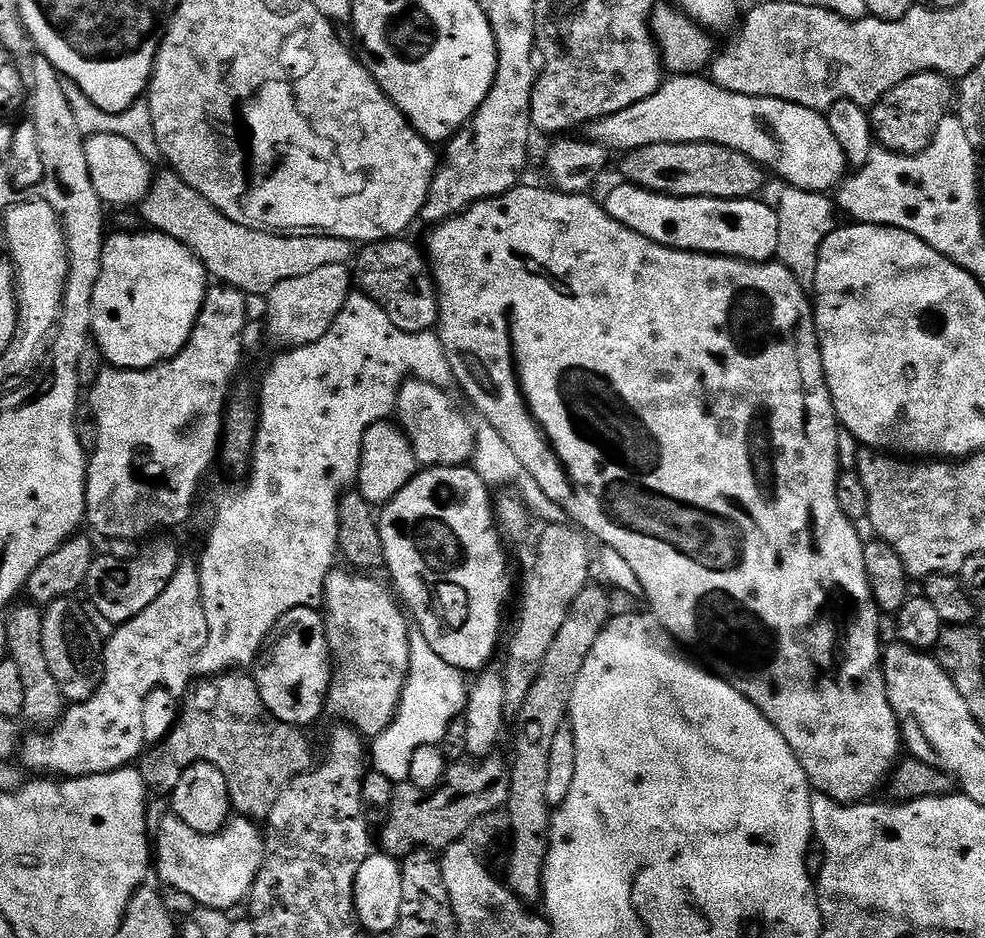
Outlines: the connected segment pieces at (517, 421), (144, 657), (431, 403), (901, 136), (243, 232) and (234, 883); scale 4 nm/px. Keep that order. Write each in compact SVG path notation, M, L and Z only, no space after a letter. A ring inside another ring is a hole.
M517 186L517 187L515 187L515 188L512 188L512 189L511 189L511 190L509 190L509 192L507 192L507 193L506 193L506 194L502 194L502 195L501 195L501 196L495 196L495 197L494 197L494 198L490 198L490 199L489 199L489 200L479 200L479 202L477 202L477 204L472 204L472 205L471 205L471 206L469 206L469 207L468 207L468 209L467 209L467 210L465 210L465 212L464 212L464 213L462 213L462 214L461 214L461 215L459 215L459 216L452 216L452 217L450 217L450 218L449 218L449 219L448 219L448 220L444 220L444 221L443 221L443 222L441 222L441 223L440 223L440 224L437 224L437 225L435 225L435 227L433 227L433 228L432 228L432 229L431 229L431 231L429 231L429 232L432 232L432 233L430 233L430 234L429 234L429 236L428 236L428 248L427 248L427 247L426 247L426 259L427 259L427 261L428 261L428 263L429 263L429 265L430 265L430 267L431 267L431 269L432 269L432 279L433 279L433 280L435 280L435 282L436 282L436 291L437 291L437 293L438 293L438 295L439 295L439 298L440 298L440 318L439 318L439 321L438 321L438 335L439 335L439 338L440 338L440 341L441 341L441 342L442 342L442 346L443 346L443 347L444 347L444 351L445 351L445 352L447 352L447 353L448 353L448 355L449 355L449 357L451 357L451 359L452 359L452 360L453 360L453 361L456 361L456 362L459 362L459 360L464 360L464 364L465 364L465 366L466 366L466 367L468 367L468 368L469 368L469 370L470 370L470 371L472 371L472 376L473 376L473 378L474 378L474 379L476 379L476 380L464 380L464 381L462 381L462 382L461 382L461 384L460 384L460 388L461 388L461 390L462 390L462 391L464 391L464 392L465 392L465 394L466 394L466 395L468 395L468 396L469 396L469 398L470 398L470 399L472 399L472 404L473 404L473 406L474 406L474 407L476 407L476 408L477 408L477 410L478 410L478 411L480 411L480 412L481 412L481 414L482 414L482 415L484 415L484 417L483 417L483 419L484 419L484 420L485 420L485 421L487 421L487 423L490 423L490 424L492 424L492 425L493 425L493 426L494 426L494 430L498 430L498 434L502 434L502 435L503 435L503 436L504 436L504 440L505 440L505 442L506 442L506 443L508 443L508 444L509 444L509 446L510 446L510 447L512 447L512 448L513 448L513 449L514 449L514 451L515 451L515 452L516 452L516 453L517 453L517 454L518 454L518 455L519 455L519 456L520 456L520 458L521 458L521 460L523 460L523 461L525 461L525 462L527 462L527 463L528 463L528 464L529 464L529 465L531 465L531 467L532 467L532 464L533 464L533 466L534 466L534 467L536 467L536 472L534 472L534 478L535 478L535 480L536 480L536 481L537 481L537 482L538 482L538 484L539 484L539 485L540 485L540 486L542 486L542 488L543 488L543 490L544 490L544 492L545 492L545 493L546 493L546 494L547 494L547 495L548 495L548 496L549 496L549 498L551 498L551 499L552 499L552 500L554 500L554 501L556 501L556 503L557 503L557 504L559 504L559 505L560 505L560 507L561 507L561 508L563 508L563 509L564 509L564 511L565 511L565 513L568 513L568 514L569 514L569 515L570 515L570 516L573 516L573 518L572 518L572 517L571 517L571 519L572 519L572 520L573 520L573 521L575 521L575 523L576 523L576 524L577 524L577 525L579 525L579 527L580 527L580 528L581 528L581 529L583 529L583 531L584 531L584 532L585 532L585 533L587 533L587 535L588 535L588 536L589 536L589 537L592 537L592 538L595 538L595 536L597 536L597 538L598 538L598 539L600 539L600 540L601 540L601 542L602 542L602 543L604 543L604 544L609 544L609 546L610 546L610 547L612 547L612 548L613 548L613 550L614 550L614 551L616 551L616 552L617 552L617 554L618 554L618 555L620 555L620 556L621 556L621 558L622 558L622 559L624 559L624 560L621 560L621 561L623 561L623 563L624 563L624 564L625 564L625 565L626 565L626 567L627 567L627 568L628 568L628 569L629 569L629 570L631 570L631 571L632 571L632 572L633 572L633 574L634 574L634 575L636 575L636 582L637 582L637 585L639 585L639 587L640 587L640 588L641 588L641 589L642 589L642 588L643 588L643 587L644 587L644 592L645 592L645 594L646 594L646 595L648 595L648 604L649 604L649 606L650 606L650 607L652 607L652 609L650 609L650 612L651 612L651 615L652 615L652 616L653 616L653 617L655 617L655 619L656 619L656 620L657 620L657 621L659 621L659 623L660 623L660 624L661 624L661 625L662 625L662 626L663 626L663 628L664 628L664 630L665 630L665 631L666 631L666 632L668 632L668 633L670 633L670 634L671 634L671 635L672 635L672 636L673 636L673 637L675 637L675 639L676 639L676 640L677 640L677 641L680 641L680 640L685 640L685 642L686 642L686 643L688 643L688 644L693 644L693 646L694 646L694 647L696 647L696 648L705 648L705 650L706 650L706 651L708 651L708 652L709 652L709 654L710 654L710 655L712 655L712 656L717 656L717 658L718 658L718 659L720 659L720 664L721 664L721 666L722 666L722 667L724 667L724 668L729 668L729 670L730 670L730 671L732 671L732 672L733 672L733 674L734 674L734 675L736 675L736 676L737 676L737 678L738 678L738 679L740 679L740 684L739 684L739 683L738 683L738 688L739 688L739 691L740 691L740 692L741 692L741 693L743 693L743 695L744 695L744 696L745 696L745 697L747 697L747 699L749 699L749 700L752 700L752 701L754 701L754 703L755 703L755 704L756 704L756 705L757 705L757 706L758 706L758 708L759 708L759 709L760 709L760 710L762 710L762 714L766 714L766 718L767 718L767 720L768 720L768 722L769 722L769 723L770 723L770 724L771 724L771 725L772 725L772 726L773 726L773 727L774 727L774 728L775 728L775 729L776 729L776 731L777 731L777 733L778 733L778 734L779 734L779 735L780 735L780 736L781 736L781 737L783 737L783 739L784 739L784 740L786 740L786 741L788 741L788 742L790 742L790 744L791 744L791 746L792 746L792 749L793 749L793 750L794 750L794 754L795 754L795 756L796 756L796 757L795 757L795 759L797 759L797 760L800 760L800 761L801 761L801 762L802 762L802 766L803 766L803 767L804 767L804 769L805 769L805 770L806 770L806 774L807 774L807 775L808 775L808 783L809 783L809 784L811 784L811 785L812 785L812 787L813 787L813 789L815 789L815 791L816 791L816 792L817 792L817 793L820 793L820 794L823 794L823 795L825 795L825 796L830 796L830 797L832 797L832 799L833 799L833 800L839 800L839 801L840 801L840 803L841 803L841 804L859 804L859 803L861 803L861 802L864 802L864 801L867 801L867 800L868 800L868 799L869 799L869 798L872 798L872 797L875 797L875 796L872 796L872 795L874 795L874 794L875 794L875 792L876 792L876 791L878 791L878 790L879 790L879 788L880 788L880 783L882 783L882 782L883 782L883 780L884 780L884 783L885 783L885 781L887 781L887 780L888 780L888 779L889 779L889 776L890 776L890 773L891 773L891 772L892 772L892 771L893 771L893 769L895 769L895 767L896 767L896 765L897 765L897 763L898 763L898 761L899 761L899 760L900 760L900 759L901 759L901 756L902 756L902 753L900 753L900 748L901 748L901 752L902 752L902 733L901 733L901 731L900 731L900 724L899 724L899 723L898 723L898 721L896 721L896 715L895 715L895 714L894 714L894 710L893 710L893 709L892 709L892 707L891 707L891 706L890 706L890 698L889 698L889 697L888 697L888 691L887 691L887 690L886 690L886 686L885 686L885 685L884 685L884 669L883 669L883 667L882 667L882 643L881 643L881 644L880 644L880 619L882 619L882 616L881 616L881 613L880 613L880 612L879 612L879 611L878 611L878 609L877 609L877 607L876 607L876 604L875 604L875 603L874 603L874 602L873 602L873 601L872 601L872 591L871 591L871 590L870 590L870 582L869 582L869 581L868 581L868 575L867 575L867 574L866 574L866 562L865 562L865 561L864 561L864 545L865 545L865 541L864 541L864 540L863 540L863 539L861 539L861 540L860 540L860 536L859 536L859 534L858 534L858 533L856 533L856 528L857 528L857 525L856 525L856 524L855 524L855 523L853 523L853 521L851 521L851 520L849 520L849 519L848 519L848 515L847 515L847 514L845 514L845 512L844 512L844 511L843 511L843 510L842 510L842 506L838 506L838 490L837 490L837 489L836 489L836 483L837 483L837 482L838 482L838 478L839 478L839 477L840 477L840 473L841 473L841 471L842 471L842 465L840 465L840 436L841 436L841 437L842 437L842 429L841 429L841 427L840 427L840 425L839 425L839 423L838 423L838 421L837 421L837 419L836 419L836 411L835 411L835 410L834 410L834 406L833 406L833 405L832 405L832 395L831 395L831 394L830 394L830 390L829 390L829 389L828 389L828 380L827 380L827 378L826 378L826 377L825 377L825 376L824 376L824 363L823 363L823 362L822 362L822 358L821 358L821 357L820 357L820 341L819 341L819 339L818 339L818 337L817 337L817 334L816 334L816 313L815 313L815 311L814 311L814 304L813 304L813 301L812 301L812 300L811 300L811 299L810 299L810 296L809 296L809 293L808 293L808 296L807 296L807 294L806 294L806 293L804 293L804 288L803 288L803 286L802 286L802 285L800 285L800 283L802 283L802 280L801 280L801 277L798 277L798 276L796 276L796 275L795 275L795 274L794 274L794 273L792 273L792 272L791 272L791 270L789 270L789 269L788 269L788 268L787 268L787 267L786 267L786 266L785 266L785 265L784 265L784 264L781 264L781 263L779 263L779 262L757 262L757 261L755 261L755 260L738 260L738 259L736 259L736 257L735 257L735 256L707 256L707 254L705 254L705 253L704 253L704 252L679 252L679 251L678 251L678 250L677 250L677 249L676 249L676 248L668 248L668 247L666 247L666 245L664 245L664 244L656 244L656 243L654 243L654 241L653 241L653 240L647 240L647 238L646 238L646 237L644 237L644 236L643 236L643 235L642 235L642 234L638 234L638 233L637 233L637 232L635 232L635 231L634 231L634 230L630 230L630 229L629 229L629 228L628 228L628 227L626 227L626 226L625 226L625 224L623 224L623 223L622 223L622 222L618 222L618 221L617 221L617 220L615 220L615 218L614 218L614 217L613 217L613 216L612 216L612 215L611 215L611 214L609 214L609 213L608 213L608 210L607 210L607 207L605 207L605 205L604 205L604 204L603 204L603 203L601 203L601 201L600 201L600 204L599 204L599 202L598 202L598 201L596 201L596 200L591 200L591 198L590 198L590 197L588 197L588 194L577 194L577 193L575 193L575 192L562 192L562 191L559 191L559 190L553 190L553 189L552 189L552 188L551 188L551 187L548 187L548 186L545 186L545 188L524 188L524 187L525 187L525 186Z
M183 559L166 590L146 610L119 625L113 632L115 633L109 635L105 643L104 676L99 690L90 699L69 705L58 722L51 725L50 730L37 731L40 732L37 736L23 737L22 764L25 769L33 768L36 771L33 773L36 774L55 774L60 778L71 778L106 774L126 768L139 761L147 747L149 716L158 712L164 730L176 722L191 685L192 670L195 671L200 652L209 640L209 624L206 622L205 608L201 602L199 565L194 560Z
M409 378L400 388L396 398L395 419L412 444L420 466L455 468L471 461L476 451L477 429L472 428L464 412L452 401L451 391L440 388L425 380Z
M919 72L894 86L877 104L871 105L873 137L883 147L902 155L914 156L926 150L944 116L954 104L954 84L941 72Z
M171 170L153 179L152 187L138 205L138 212L142 220L144 215L149 229L183 240L198 253L217 281L230 284L245 294L267 294L278 282L286 282L286 278L302 278L302 274L310 274L310 270L322 266L348 264L354 256L353 241L346 238L327 234L277 234L234 222Z
M174 814L165 815L154 832L155 875L160 875L169 889L190 894L211 908L232 910L235 904L245 903L260 873L266 840L251 819L236 819L229 819L221 832L209 834L194 830Z

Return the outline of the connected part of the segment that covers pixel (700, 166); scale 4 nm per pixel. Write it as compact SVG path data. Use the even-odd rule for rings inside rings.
M651 144L634 149L624 159L623 179L637 188L660 192L663 196L713 196L723 200L747 200L764 188L765 169L745 152L730 150L721 144Z

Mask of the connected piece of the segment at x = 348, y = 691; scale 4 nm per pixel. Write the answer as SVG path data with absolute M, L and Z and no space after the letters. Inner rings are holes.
M333 570L324 580L322 615L332 651L332 683L328 685L326 708L340 719L337 721L375 738L388 729L400 708L414 655L413 629L397 593L376 577L379 575L347 571Z

